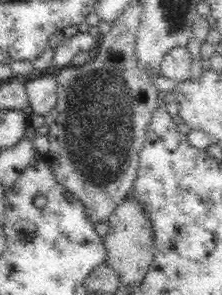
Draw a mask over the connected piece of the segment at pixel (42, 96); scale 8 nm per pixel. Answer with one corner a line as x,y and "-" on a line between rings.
50,73
35,74
25,79
31,112
47,114
57,104
57,81

